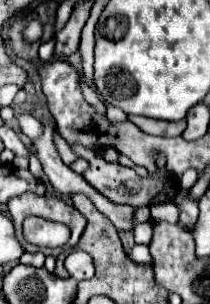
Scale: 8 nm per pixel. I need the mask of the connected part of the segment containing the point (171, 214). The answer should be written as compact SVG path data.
M155 203L151 207L151 219L153 221L169 221L177 223L179 219L179 209L175 203Z

